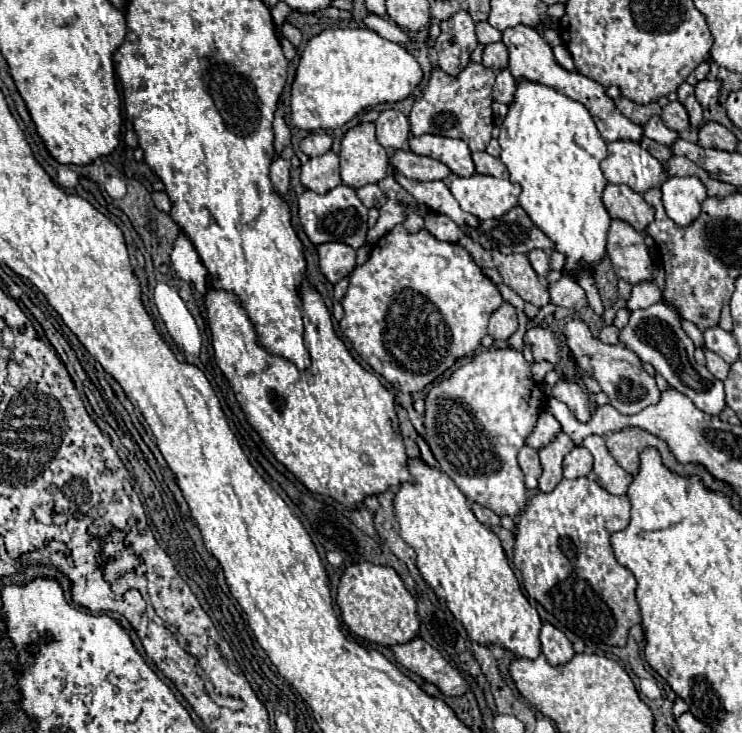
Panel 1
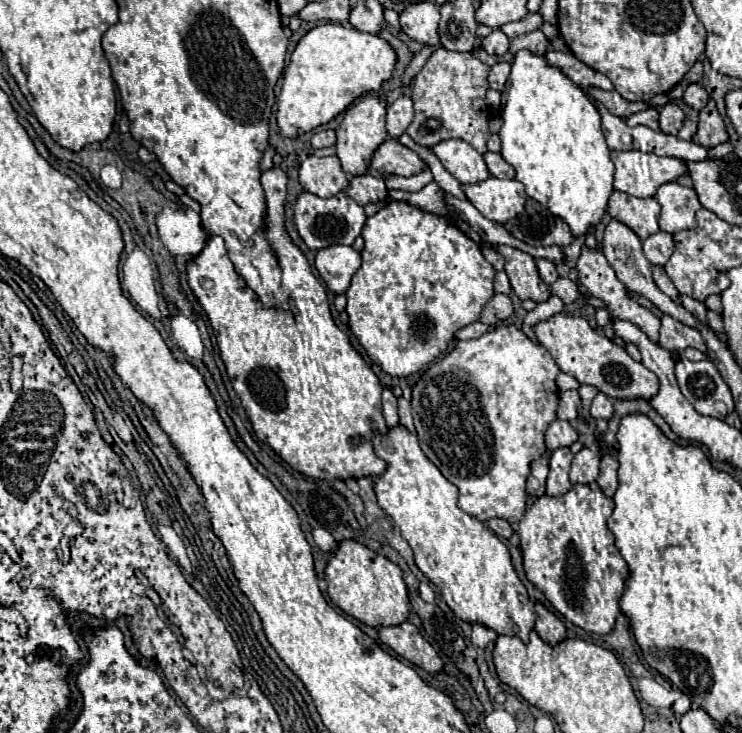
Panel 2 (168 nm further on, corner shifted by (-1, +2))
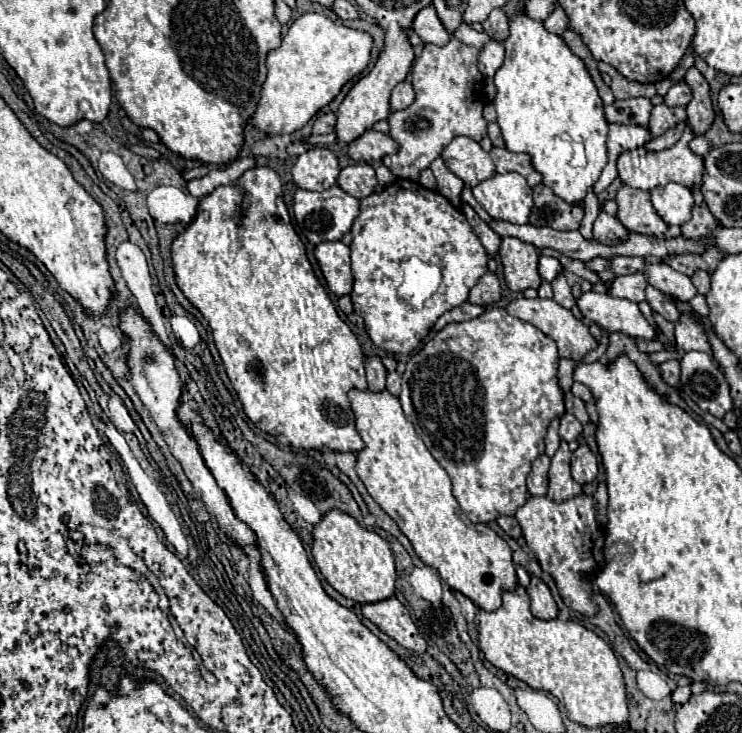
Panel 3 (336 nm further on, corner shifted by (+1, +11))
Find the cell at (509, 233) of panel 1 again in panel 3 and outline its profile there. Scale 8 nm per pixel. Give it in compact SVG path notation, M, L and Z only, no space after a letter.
M544 184L534 186L534 208L530 212L532 226L550 226L554 230L578 230L582 222L582 206L566 204L554 196Z

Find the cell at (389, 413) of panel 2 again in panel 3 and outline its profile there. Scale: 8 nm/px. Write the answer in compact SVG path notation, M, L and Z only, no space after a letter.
M380 358L366 360L366 376L368 376L368 388L372 392L382 392L386 388L386 368L380 362Z

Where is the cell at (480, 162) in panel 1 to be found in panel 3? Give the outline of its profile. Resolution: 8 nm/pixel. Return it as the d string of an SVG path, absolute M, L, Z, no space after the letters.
M492 148L490 150L490 158L496 164L496 172L506 174L506 172L518 172L522 174L530 186L536 186L542 182L542 176L538 176L538 172L534 172L530 158L526 154L514 154L506 148Z

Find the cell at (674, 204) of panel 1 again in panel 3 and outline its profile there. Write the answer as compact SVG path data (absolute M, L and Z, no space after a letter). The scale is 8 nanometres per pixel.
M670 182L666 186L656 186L650 190L652 204L666 224L684 224L690 220L690 210L694 198L690 188Z

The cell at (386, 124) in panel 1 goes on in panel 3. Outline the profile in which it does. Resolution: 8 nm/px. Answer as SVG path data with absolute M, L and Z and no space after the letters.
M408 80L400 82L394 90L392 90L392 98L390 98L390 110L398 112L398 110L406 110L410 104L414 102L414 88Z

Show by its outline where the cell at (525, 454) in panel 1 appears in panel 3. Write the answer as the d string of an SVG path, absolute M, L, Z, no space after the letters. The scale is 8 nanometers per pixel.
M540 454L532 462L532 470L528 474L528 492L532 496L544 496L548 488L548 468L550 468L550 458L546 454Z

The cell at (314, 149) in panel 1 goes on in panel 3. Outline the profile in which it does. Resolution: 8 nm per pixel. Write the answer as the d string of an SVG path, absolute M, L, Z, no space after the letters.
M328 112L328 114L322 114L316 118L312 132L314 134L330 134L330 132L334 132L334 126L336 126L336 116L332 112Z

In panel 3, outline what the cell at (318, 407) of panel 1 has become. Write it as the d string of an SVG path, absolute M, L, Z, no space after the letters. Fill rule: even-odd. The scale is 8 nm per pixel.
M250 168L236 184L220 186L202 198L196 218L172 244L172 260L180 290L208 320L214 332L214 344L242 400L242 408L262 432L274 436L284 446L302 450L330 448L332 452L352 454L364 450L366 444L356 430L356 416L348 400L352 388L368 390L364 352L348 324L338 316L324 286L314 276L306 248L290 222L280 176L272 168ZM240 188L246 190L250 202L238 226L236 210L240 206Z

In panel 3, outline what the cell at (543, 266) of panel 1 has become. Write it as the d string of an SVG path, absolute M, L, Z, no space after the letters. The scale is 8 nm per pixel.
M540 256L540 264L538 264L538 272L540 272L540 276L544 278L544 280L548 280L548 282L552 282L558 274L562 274L562 264L556 260L556 258L552 258L552 256Z

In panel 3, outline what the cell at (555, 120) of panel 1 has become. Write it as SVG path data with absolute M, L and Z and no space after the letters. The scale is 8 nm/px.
M516 16L510 20L510 36L504 42L506 46L506 60L502 68L494 76L496 84L496 114L498 126L502 130L506 148L510 152L528 154L532 166L538 174L542 174L542 184L546 184L556 196L566 200L568 204L576 206L582 204L588 190L600 178L602 168L608 162L606 156L606 134L608 122L604 118L604 104L586 72L582 60L570 52L566 42L544 30L542 22L530 20L528 16Z

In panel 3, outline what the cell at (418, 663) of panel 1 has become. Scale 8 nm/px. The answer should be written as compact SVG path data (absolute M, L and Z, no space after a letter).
M398 598L382 600L378 604L364 604L362 614L372 624L376 624L384 634L394 638L400 646L416 654L426 652L426 646L428 646L426 640L420 636L408 608L402 602L398 602Z

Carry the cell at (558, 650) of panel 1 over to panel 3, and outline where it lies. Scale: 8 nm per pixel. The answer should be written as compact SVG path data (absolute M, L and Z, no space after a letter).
M532 578L530 586L526 588L532 604L532 614L540 620L554 620L558 616L558 606L548 590L548 586L540 578Z

